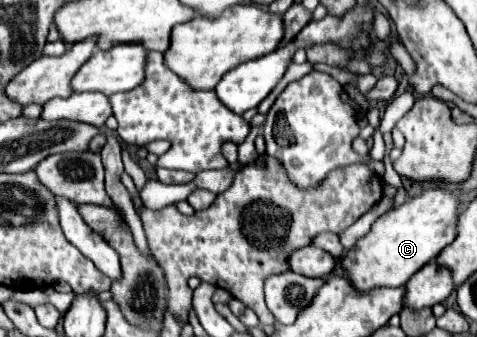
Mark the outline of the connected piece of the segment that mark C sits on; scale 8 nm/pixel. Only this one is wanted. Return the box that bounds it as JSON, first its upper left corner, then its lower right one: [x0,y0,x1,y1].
[342,188,460,292]

